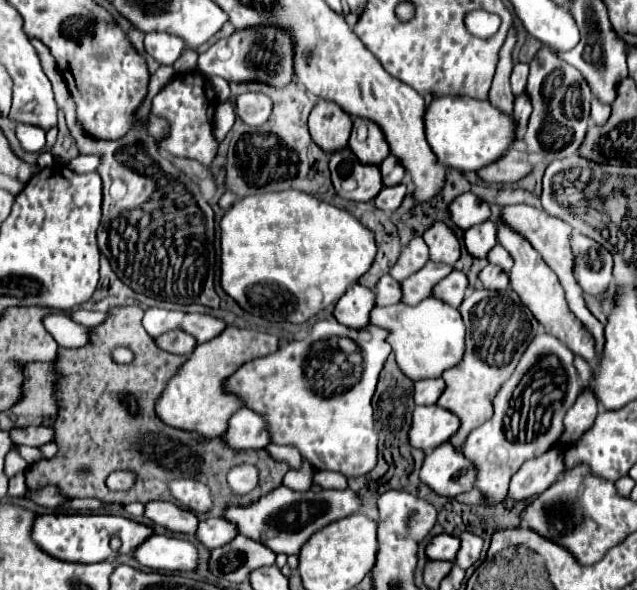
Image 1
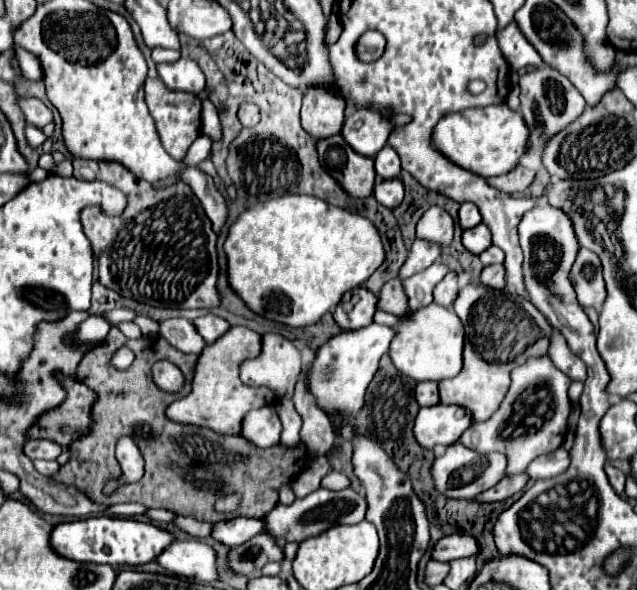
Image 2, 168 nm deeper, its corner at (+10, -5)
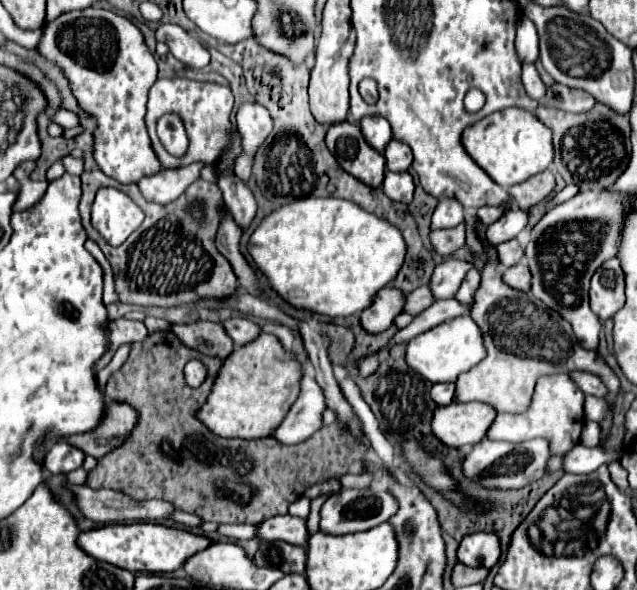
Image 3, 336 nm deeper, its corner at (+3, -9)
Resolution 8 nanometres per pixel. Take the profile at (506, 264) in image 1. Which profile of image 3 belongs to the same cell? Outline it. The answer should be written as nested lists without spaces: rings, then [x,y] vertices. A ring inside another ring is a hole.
[[[514,238],[494,246],[494,250],[496,250],[496,258],[498,258],[502,268],[510,268],[510,266],[518,264],[524,258],[524,250],[520,248],[518,240],[514,240]]]

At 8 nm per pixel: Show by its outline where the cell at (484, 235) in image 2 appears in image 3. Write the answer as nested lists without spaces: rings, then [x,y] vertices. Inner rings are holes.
[[[514,208],[512,212],[504,214],[504,218],[496,220],[492,226],[486,226],[484,230],[484,238],[490,246],[496,246],[500,242],[506,242],[510,238],[516,238],[516,234],[526,226],[526,214],[518,208]]]

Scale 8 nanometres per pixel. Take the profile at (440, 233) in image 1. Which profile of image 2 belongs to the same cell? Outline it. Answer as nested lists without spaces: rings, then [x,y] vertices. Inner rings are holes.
[[[431,206],[417,224],[417,238],[441,242],[447,248],[453,240],[453,218],[439,206]]]

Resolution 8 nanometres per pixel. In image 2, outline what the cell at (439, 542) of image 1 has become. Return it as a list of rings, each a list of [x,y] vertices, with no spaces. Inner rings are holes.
[[[449,534],[435,544],[431,556],[439,562],[451,562],[451,560],[459,560],[459,558],[477,556],[479,550],[481,548],[477,546],[477,540],[473,536],[469,536],[469,534]]]

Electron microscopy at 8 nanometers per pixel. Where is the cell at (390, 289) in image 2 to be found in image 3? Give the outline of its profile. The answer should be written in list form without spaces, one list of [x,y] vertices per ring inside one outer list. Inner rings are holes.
[[[420,286],[420,288],[412,290],[412,292],[406,296],[404,312],[416,316],[416,314],[420,314],[422,310],[426,310],[432,302],[434,302],[434,296],[430,294],[430,288],[428,288],[428,286]]]

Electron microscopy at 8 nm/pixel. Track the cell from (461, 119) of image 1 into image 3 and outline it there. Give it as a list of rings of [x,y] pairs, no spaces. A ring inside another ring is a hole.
[[[506,108],[504,112],[494,112],[480,122],[474,122],[462,132],[462,144],[468,156],[502,188],[510,188],[544,172],[554,156],[550,130],[524,108]]]

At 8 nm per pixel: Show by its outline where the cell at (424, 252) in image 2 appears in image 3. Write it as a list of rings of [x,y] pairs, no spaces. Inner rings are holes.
[[[464,224],[448,230],[434,230],[430,232],[430,244],[436,254],[440,256],[450,256],[458,248],[464,246]]]

